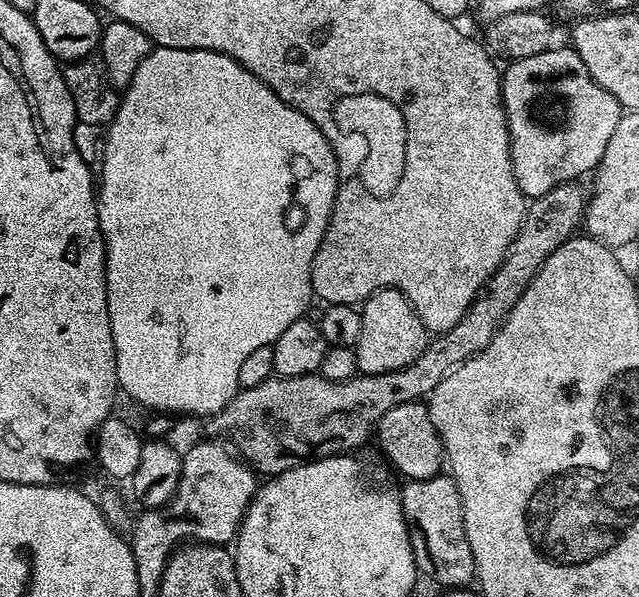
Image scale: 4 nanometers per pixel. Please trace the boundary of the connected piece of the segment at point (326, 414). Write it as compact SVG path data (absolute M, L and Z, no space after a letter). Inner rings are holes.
M579 182L563 183L550 193L542 197L531 200L527 204L524 220L514 237L511 247L508 248L508 255L500 268L484 282L484 288L480 290L476 300L470 305L470 309L446 333L435 336L429 342L427 349L410 365L406 365L397 371L390 373L378 373L377 375L361 375L359 373L351 379L344 379L341 383L332 383L322 374L299 375L298 377L273 377L262 381L262 385L254 385L237 391L224 410L220 412L219 422L224 422L224 427L228 430L227 438L234 444L235 450L241 459L249 467L255 469L261 476L275 477L291 467L297 467L303 463L310 463L313 459L325 459L331 455L342 455L355 452L369 438L373 438L377 425L394 409L394 405L403 403L415 403L427 400L433 389L458 365L462 365L466 360L473 359L490 341L496 336L497 329L503 323L505 317L514 309L518 297L530 285L530 281L535 275L540 274L540 266L548 260L560 246L573 238L577 234L576 226L581 226L588 210L589 192L580 188Z

